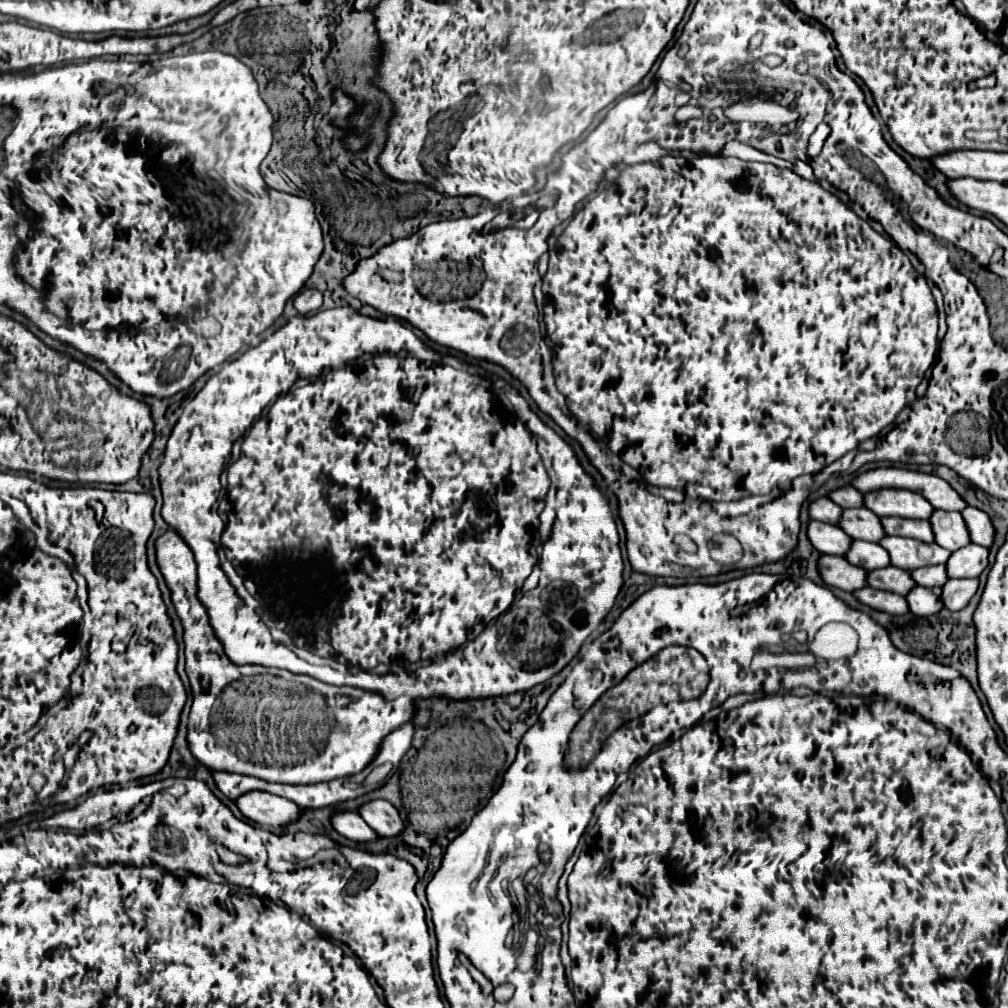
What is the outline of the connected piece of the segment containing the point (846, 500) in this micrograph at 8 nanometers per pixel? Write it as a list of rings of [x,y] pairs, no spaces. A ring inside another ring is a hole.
[[[846,486],[840,490],[830,492],[830,498],[838,502],[842,508],[862,508],[864,506],[864,494],[856,490],[854,486]]]

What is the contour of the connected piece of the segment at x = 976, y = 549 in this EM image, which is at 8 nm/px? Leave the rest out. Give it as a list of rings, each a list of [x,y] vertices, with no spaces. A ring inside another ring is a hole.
[[[978,544],[964,546],[962,550],[956,550],[950,556],[950,562],[946,562],[946,570],[950,572],[950,578],[978,578],[988,566],[988,548],[982,548]]]

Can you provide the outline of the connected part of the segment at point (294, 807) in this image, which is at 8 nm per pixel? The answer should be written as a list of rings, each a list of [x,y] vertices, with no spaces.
[[[268,792],[244,794],[236,800],[236,804],[248,820],[262,826],[288,826],[304,814],[298,804]]]

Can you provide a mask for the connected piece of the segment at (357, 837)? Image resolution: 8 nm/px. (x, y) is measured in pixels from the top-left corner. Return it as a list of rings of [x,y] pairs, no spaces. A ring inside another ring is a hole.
[[[340,812],[332,816],[332,826],[338,834],[346,836],[348,840],[354,842],[372,842],[378,840],[380,836],[362,820],[358,812]]]

